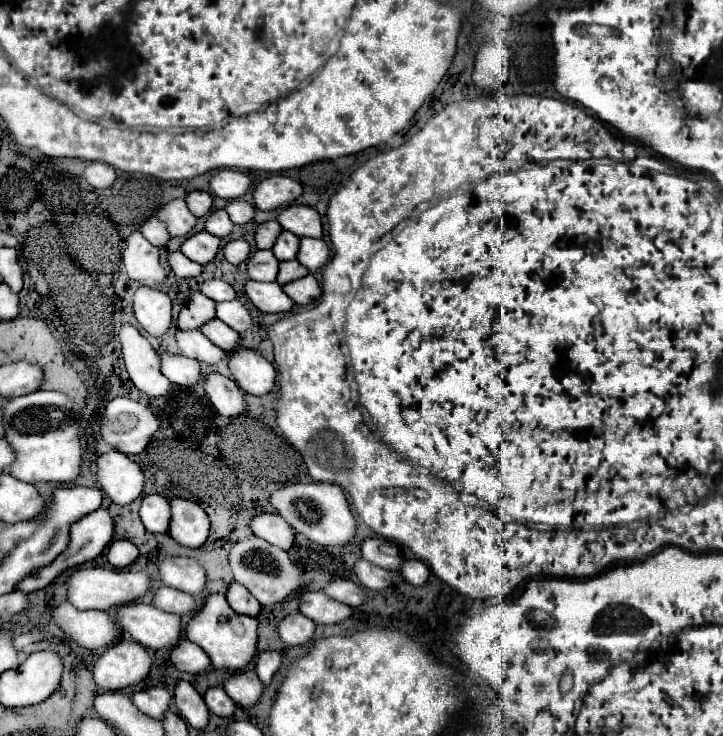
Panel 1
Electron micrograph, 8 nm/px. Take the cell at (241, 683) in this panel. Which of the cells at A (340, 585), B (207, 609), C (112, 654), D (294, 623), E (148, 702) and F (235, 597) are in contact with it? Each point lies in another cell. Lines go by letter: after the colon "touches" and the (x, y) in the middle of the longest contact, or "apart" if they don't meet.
A: apart
B: touches (241, 669)
C: apart
D: apart
E: apart
F: apart

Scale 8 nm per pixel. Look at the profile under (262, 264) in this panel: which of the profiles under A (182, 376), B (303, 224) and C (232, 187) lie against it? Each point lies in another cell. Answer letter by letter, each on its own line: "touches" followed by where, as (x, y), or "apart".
A: apart
B: apart
C: apart

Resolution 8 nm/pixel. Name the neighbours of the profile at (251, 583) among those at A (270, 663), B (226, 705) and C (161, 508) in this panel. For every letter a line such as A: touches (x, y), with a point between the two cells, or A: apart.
A: apart
B: apart
C: apart

